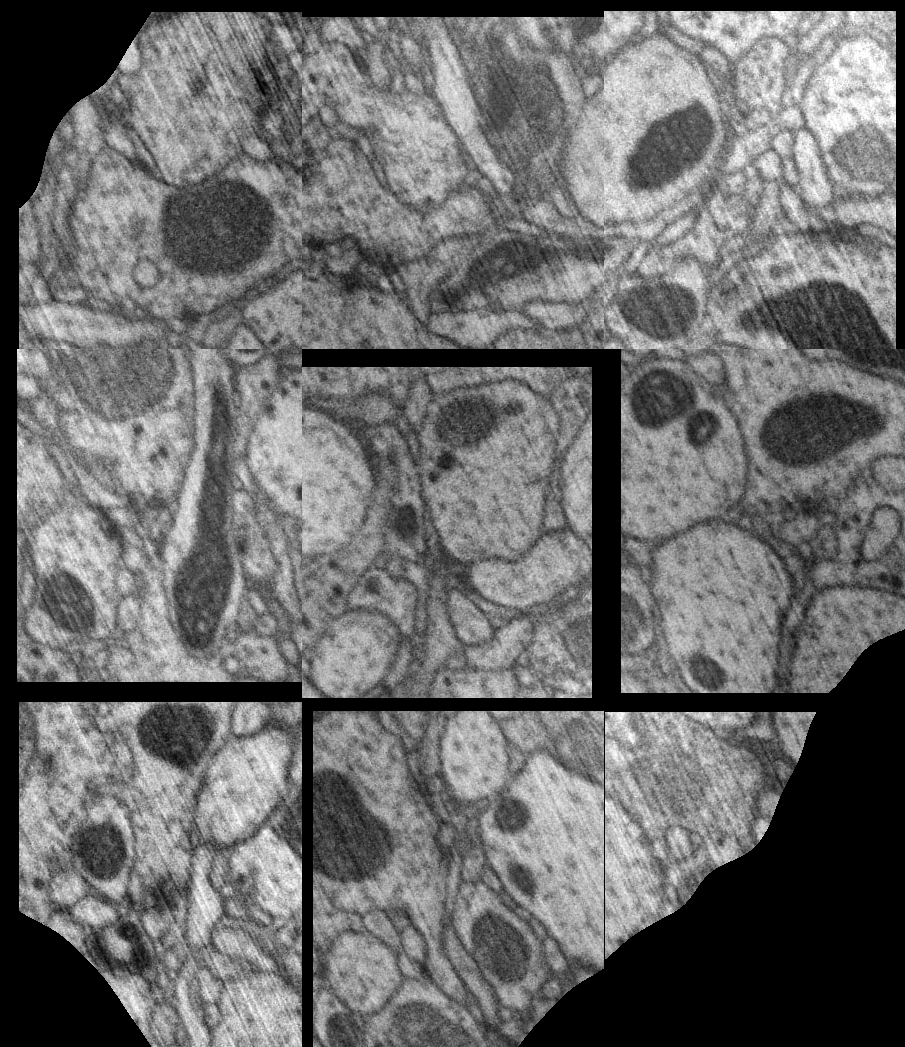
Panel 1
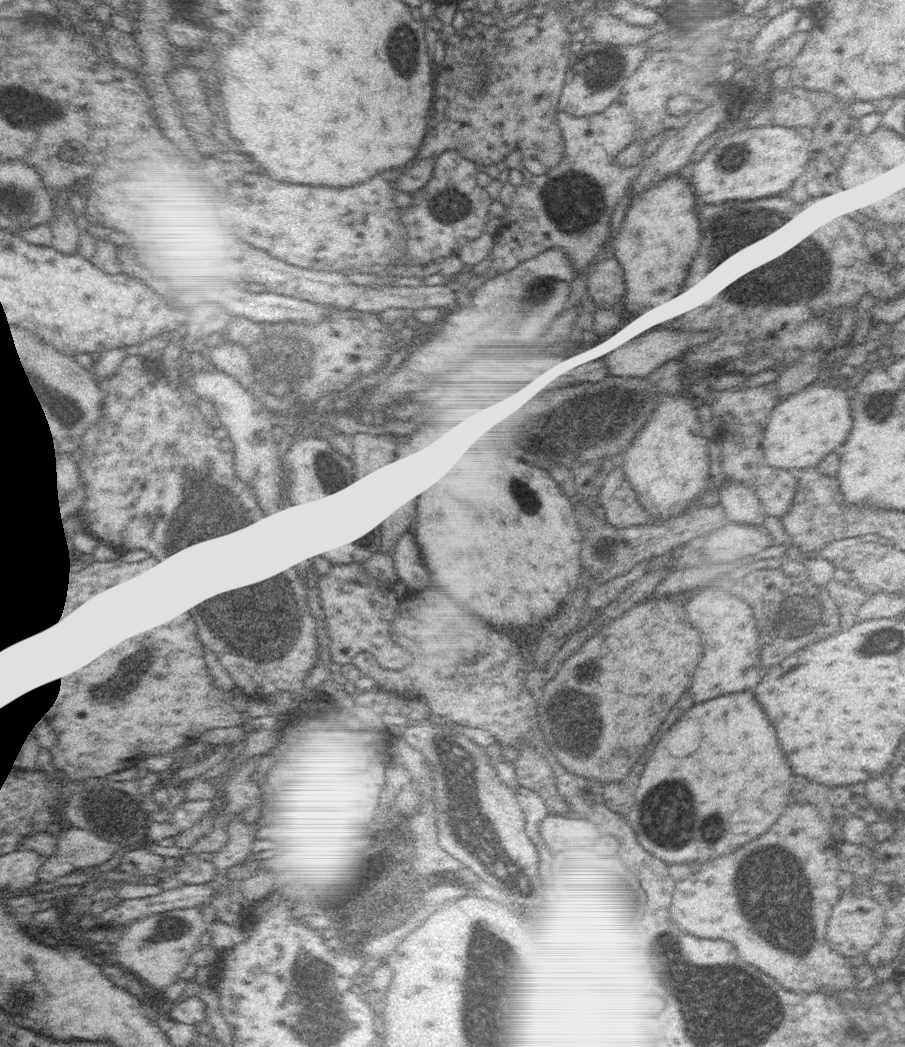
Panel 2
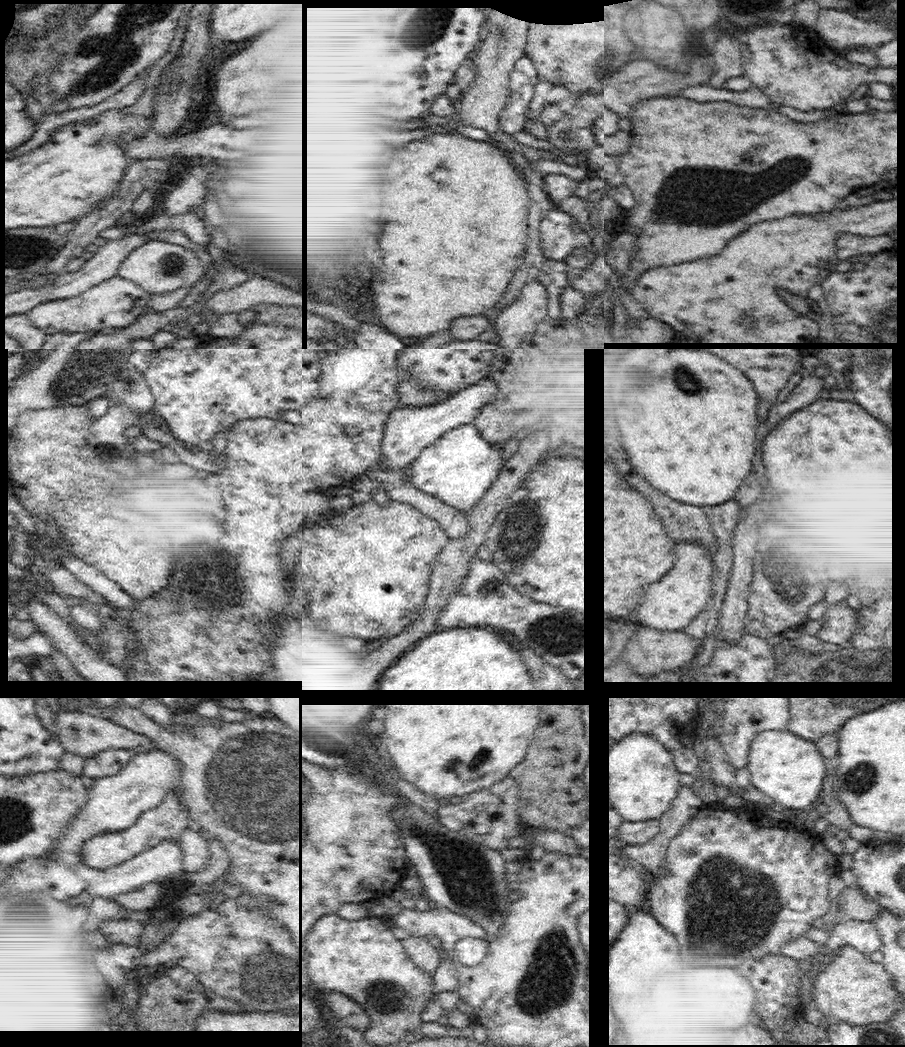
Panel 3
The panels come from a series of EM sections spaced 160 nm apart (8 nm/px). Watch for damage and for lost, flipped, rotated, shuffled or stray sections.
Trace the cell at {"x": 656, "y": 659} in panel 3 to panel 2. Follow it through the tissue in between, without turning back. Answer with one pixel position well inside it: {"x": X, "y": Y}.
{"x": 732, "y": 541}

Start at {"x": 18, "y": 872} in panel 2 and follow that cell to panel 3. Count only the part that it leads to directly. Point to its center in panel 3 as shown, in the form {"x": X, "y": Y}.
{"x": 18, "y": 326}

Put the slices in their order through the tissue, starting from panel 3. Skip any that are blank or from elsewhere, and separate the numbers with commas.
3, 1, 2

